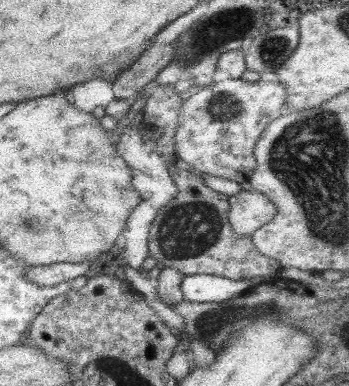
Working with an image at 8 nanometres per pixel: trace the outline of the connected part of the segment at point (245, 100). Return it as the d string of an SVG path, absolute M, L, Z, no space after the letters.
M228 78L199 87L180 106L176 120L178 126L173 138L175 159L182 160L206 175L236 183L248 182L255 165L254 146L266 125L282 115L284 95L282 83L261 79L246 82L240 78Z

